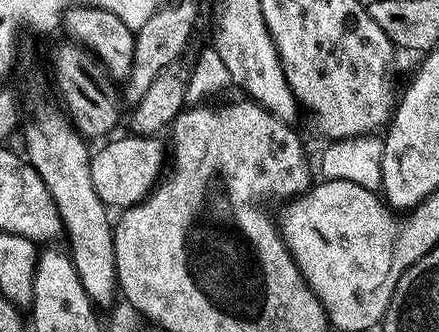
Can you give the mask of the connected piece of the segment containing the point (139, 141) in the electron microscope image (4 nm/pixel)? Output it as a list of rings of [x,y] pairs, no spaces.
[[[128,134],[118,140],[110,139],[101,149],[92,153],[91,182],[95,182],[95,194],[113,210],[134,208],[140,204],[150,192],[158,187],[161,176],[161,163],[166,163],[167,148],[157,141],[153,134]]]

